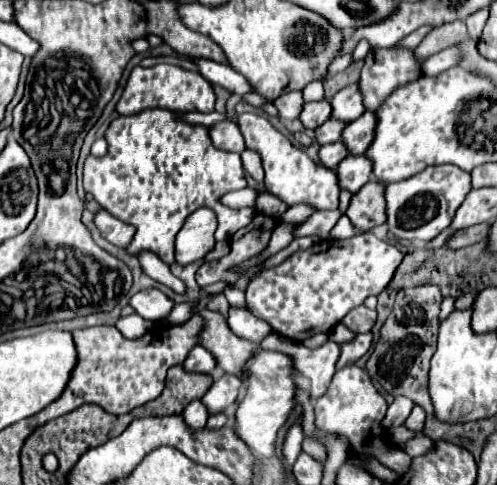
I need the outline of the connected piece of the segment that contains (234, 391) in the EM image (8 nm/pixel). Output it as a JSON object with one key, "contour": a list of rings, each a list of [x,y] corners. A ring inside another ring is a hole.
{"contour":[[[225,373],[219,381],[215,381],[211,385],[211,389],[205,393],[205,397],[201,401],[207,405],[209,413],[225,411],[229,405],[233,405],[237,401],[241,387],[243,387],[243,383],[239,377]]]}

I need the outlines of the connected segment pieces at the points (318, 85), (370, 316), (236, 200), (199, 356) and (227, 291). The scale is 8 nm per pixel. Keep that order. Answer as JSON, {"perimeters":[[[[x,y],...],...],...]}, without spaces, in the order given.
{"perimeters":[[[[313,81],[309,83],[305,89],[303,89],[303,99],[309,103],[309,101],[319,101],[323,99],[323,83],[321,81]]],[[[361,305],[361,307],[353,309],[341,323],[345,323],[355,333],[367,333],[367,331],[373,329],[375,321],[377,321],[377,311],[367,309],[365,305]]],[[[245,187],[245,189],[241,189],[241,191],[231,191],[231,193],[227,193],[227,195],[221,199],[221,203],[223,203],[223,205],[229,205],[229,207],[233,207],[233,209],[243,209],[243,207],[255,209],[255,199],[257,199],[257,195],[259,195],[257,189]]],[[[197,345],[183,363],[183,367],[187,371],[195,371],[195,373],[211,373],[215,369],[215,365],[217,365],[215,357],[201,345]]],[[[227,285],[227,287],[223,289],[223,295],[227,297],[227,301],[229,301],[231,305],[237,305],[237,307],[243,307],[243,309],[247,309],[247,303],[245,303],[245,293],[243,293],[241,289]]]]}

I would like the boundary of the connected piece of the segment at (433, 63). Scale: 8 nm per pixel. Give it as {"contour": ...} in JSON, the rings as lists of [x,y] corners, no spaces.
{"contour":[[[453,46],[429,56],[423,61],[423,72],[427,76],[437,76],[461,60],[461,51]]]}

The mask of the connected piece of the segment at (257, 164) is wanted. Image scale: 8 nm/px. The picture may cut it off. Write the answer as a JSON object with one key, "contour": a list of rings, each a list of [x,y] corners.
{"contour":[[[245,149],[243,153],[241,153],[241,161],[243,161],[243,167],[245,167],[245,171],[257,181],[257,183],[261,183],[263,181],[263,167],[261,167],[261,157],[255,153],[255,151],[251,151],[251,149]]]}

